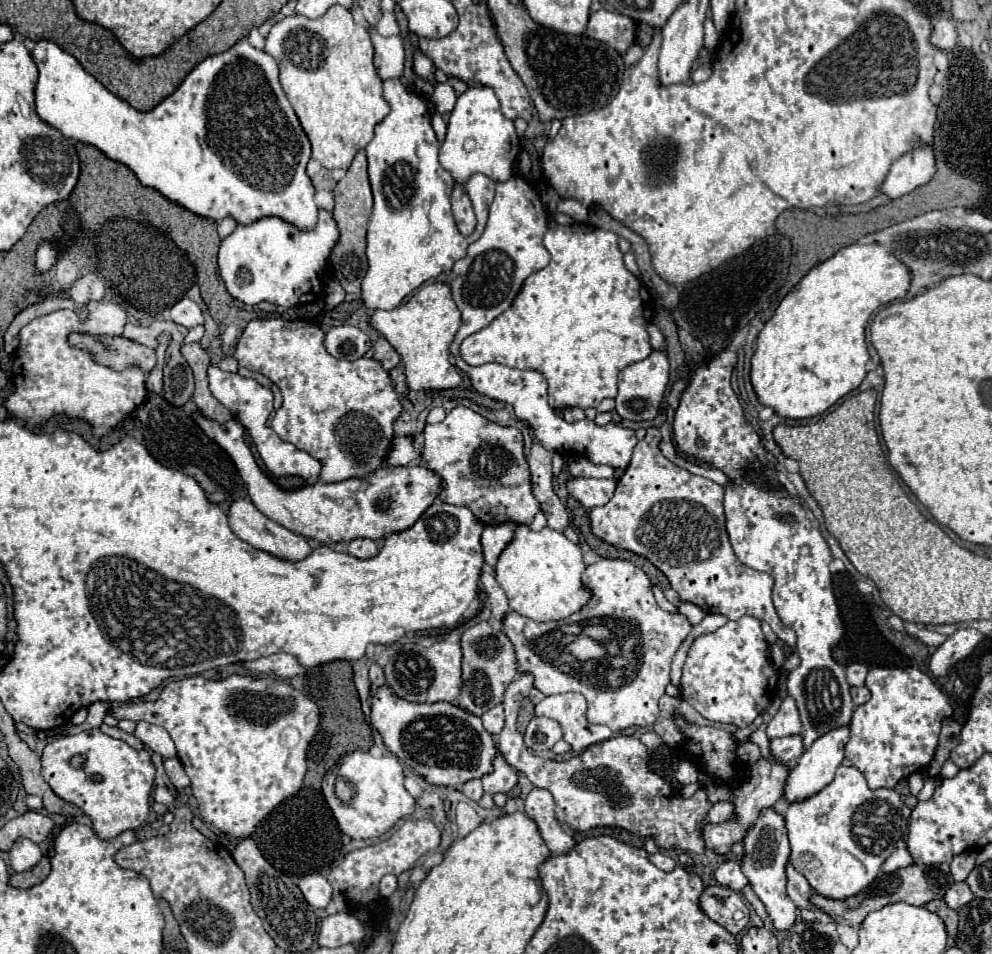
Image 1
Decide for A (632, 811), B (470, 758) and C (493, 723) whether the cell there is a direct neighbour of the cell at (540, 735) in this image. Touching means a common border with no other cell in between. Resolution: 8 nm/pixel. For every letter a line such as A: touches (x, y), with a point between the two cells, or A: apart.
A: touches (528, 748)
B: apart
C: apart

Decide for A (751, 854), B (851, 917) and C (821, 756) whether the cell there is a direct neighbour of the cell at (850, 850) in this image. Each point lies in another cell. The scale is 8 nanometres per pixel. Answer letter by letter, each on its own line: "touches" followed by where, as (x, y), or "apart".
A: touches (788, 839)
B: touches (848, 897)
C: touches (818, 791)

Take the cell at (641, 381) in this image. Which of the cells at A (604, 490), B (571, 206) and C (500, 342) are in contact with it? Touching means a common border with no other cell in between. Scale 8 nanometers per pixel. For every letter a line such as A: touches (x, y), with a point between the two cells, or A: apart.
A: apart
B: apart
C: touches (625, 367)

